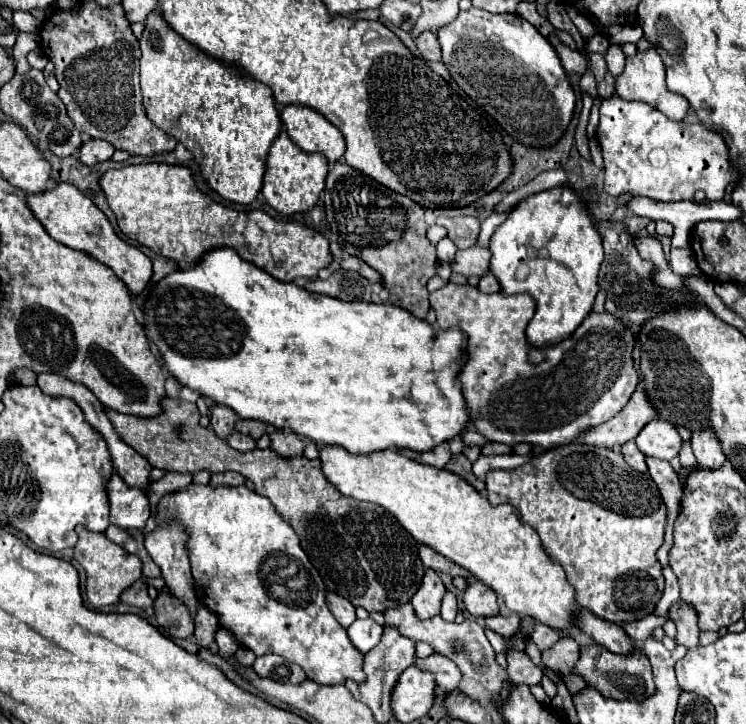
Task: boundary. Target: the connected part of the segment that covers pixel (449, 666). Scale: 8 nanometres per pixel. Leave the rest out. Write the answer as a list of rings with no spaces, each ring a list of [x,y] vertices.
[[[430,655],[428,659],[416,659],[416,665],[430,671],[436,677],[438,687],[442,687],[446,691],[458,689],[462,673],[452,659],[448,659],[444,655]]]

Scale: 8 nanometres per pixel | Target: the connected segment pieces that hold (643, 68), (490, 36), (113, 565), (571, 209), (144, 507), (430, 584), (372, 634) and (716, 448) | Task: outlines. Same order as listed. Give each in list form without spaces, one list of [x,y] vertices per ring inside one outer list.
[[[650,47],[648,51],[638,51],[634,57],[626,59],[624,71],[620,73],[620,77],[616,77],[616,95],[626,101],[644,101],[662,111],[672,121],[682,121],[690,105],[682,95],[668,91],[664,81],[664,63],[654,47]]]
[[[472,7],[468,11],[460,11],[458,17],[444,25],[444,29],[438,29],[436,35],[442,47],[442,61],[454,81],[468,93],[470,99],[474,99],[490,117],[494,117],[506,133],[534,147],[548,147],[560,139],[572,119],[576,95],[566,79],[556,51],[528,21],[516,13],[494,15]]]
[[[82,525],[76,527],[76,533],[80,539],[74,547],[74,559],[86,569],[86,575],[88,575],[88,579],[86,579],[88,603],[96,609],[116,603],[120,599],[120,593],[142,577],[142,561],[136,555],[126,553],[120,545],[108,541],[104,533],[88,531]]]
[[[562,185],[522,199],[518,207],[508,215],[508,221],[504,221],[504,225],[500,225],[500,229],[492,235],[490,251],[490,271],[496,275],[502,291],[506,295],[528,293],[536,299],[536,313],[526,329],[528,341],[532,345],[538,347],[562,341],[592,311],[592,303],[598,293],[598,269],[604,257],[602,237],[588,213],[588,207],[584,201],[580,201],[574,189]]]
[[[112,475],[108,483],[110,523],[124,529],[144,529],[150,517],[150,503],[142,489],[128,487],[122,477]]]
[[[426,571],[420,589],[416,591],[416,595],[410,601],[416,617],[422,621],[436,617],[440,613],[440,603],[442,603],[444,593],[446,593],[446,589],[444,589],[444,583],[440,581],[440,577],[434,571]]]
[[[356,619],[348,627],[348,639],[362,653],[366,653],[372,647],[376,647],[378,641],[380,641],[380,637],[382,637],[382,627],[376,621],[372,621],[372,619]]]
[[[700,429],[700,433],[692,433],[692,449],[702,467],[720,467],[726,457],[720,449],[720,441],[712,429]]]

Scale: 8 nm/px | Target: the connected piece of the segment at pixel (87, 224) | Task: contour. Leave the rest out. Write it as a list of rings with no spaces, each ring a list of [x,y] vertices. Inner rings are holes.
[[[58,183],[54,189],[28,197],[28,205],[38,217],[38,221],[44,225],[44,229],[52,235],[52,239],[64,243],[74,251],[82,251],[88,257],[110,267],[126,283],[132,295],[142,295],[142,291],[148,287],[152,277],[152,261],[138,247],[122,241],[116,235],[108,217],[92,203],[90,197],[86,197],[74,185]]]

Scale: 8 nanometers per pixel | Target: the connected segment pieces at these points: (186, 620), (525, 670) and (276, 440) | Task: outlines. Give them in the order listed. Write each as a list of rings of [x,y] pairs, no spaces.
[[[160,593],[160,597],[154,601],[156,621],[158,625],[172,637],[188,639],[194,633],[194,619],[184,609],[184,603],[178,597],[172,597],[172,593]]]
[[[512,649],[506,655],[508,661],[508,675],[516,685],[540,685],[544,673],[528,659],[524,651]]]
[[[274,431],[272,435],[270,435],[270,439],[272,439],[272,443],[270,443],[270,447],[276,451],[276,453],[280,453],[280,455],[288,455],[288,457],[292,457],[292,455],[302,455],[302,451],[304,451],[304,445],[302,445],[302,441],[300,441],[300,437],[296,435],[296,433],[286,433],[286,431]]]

